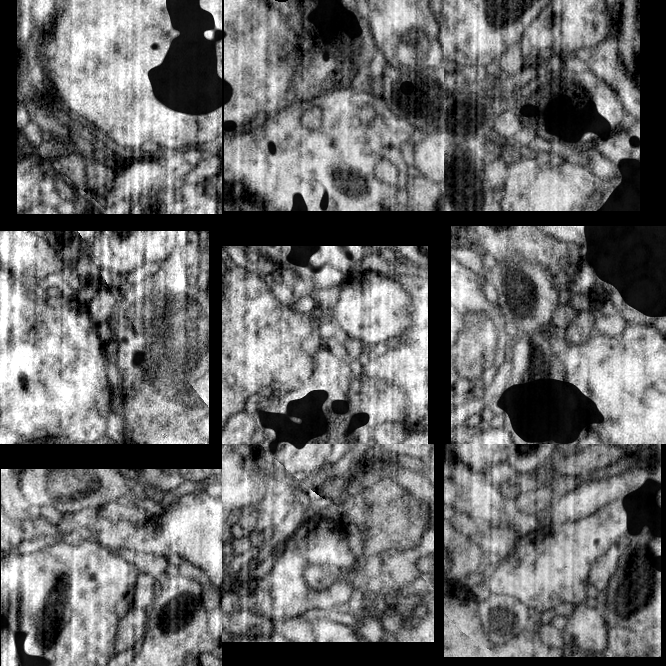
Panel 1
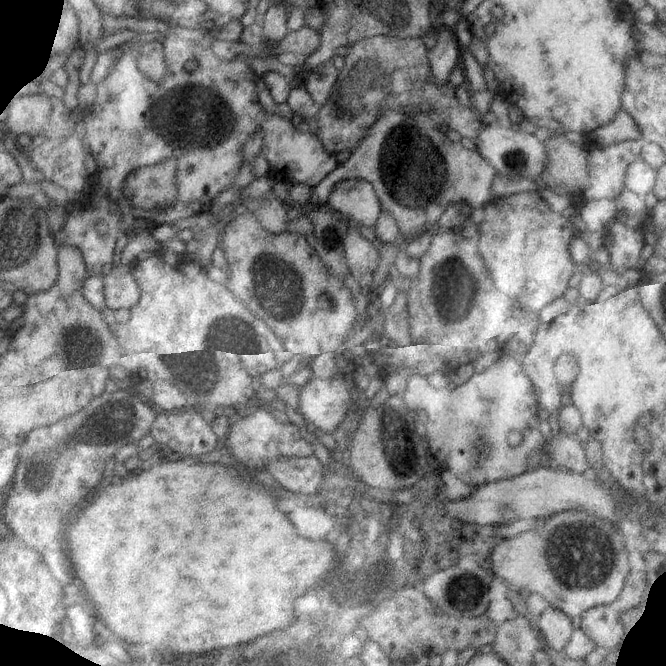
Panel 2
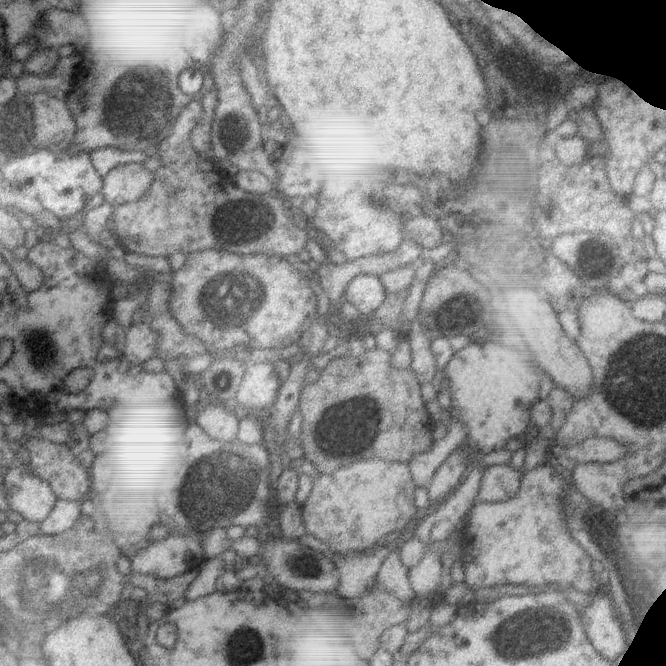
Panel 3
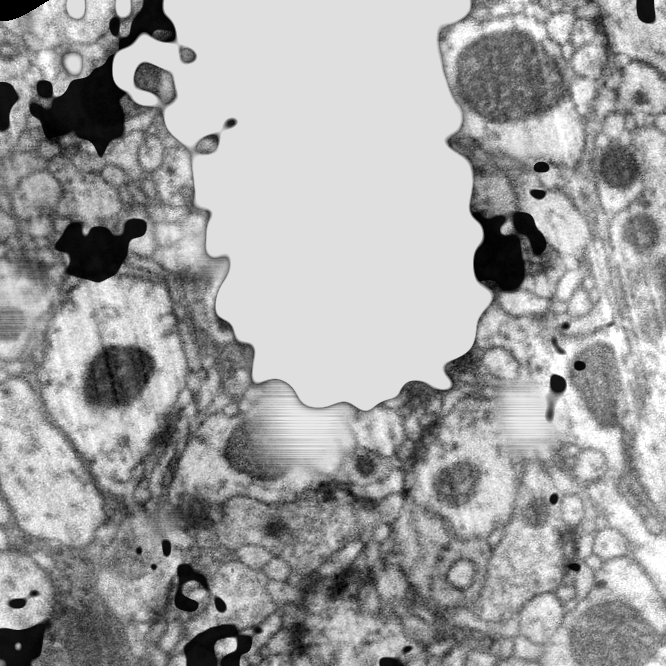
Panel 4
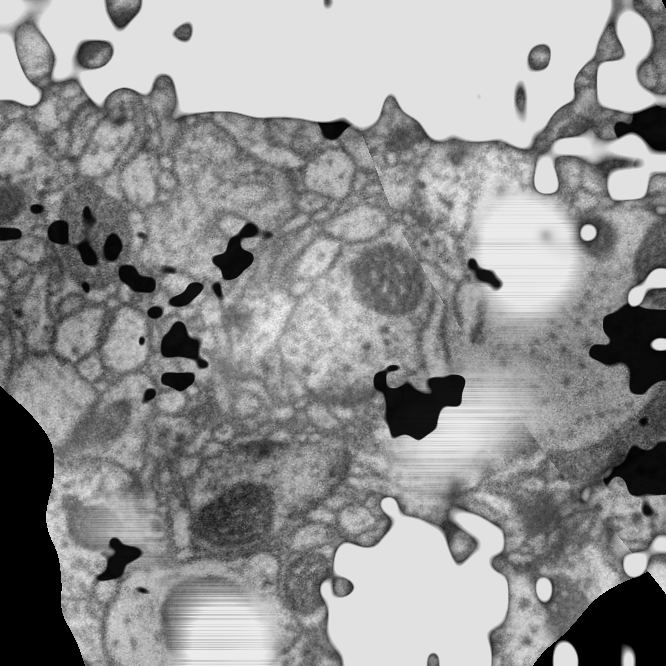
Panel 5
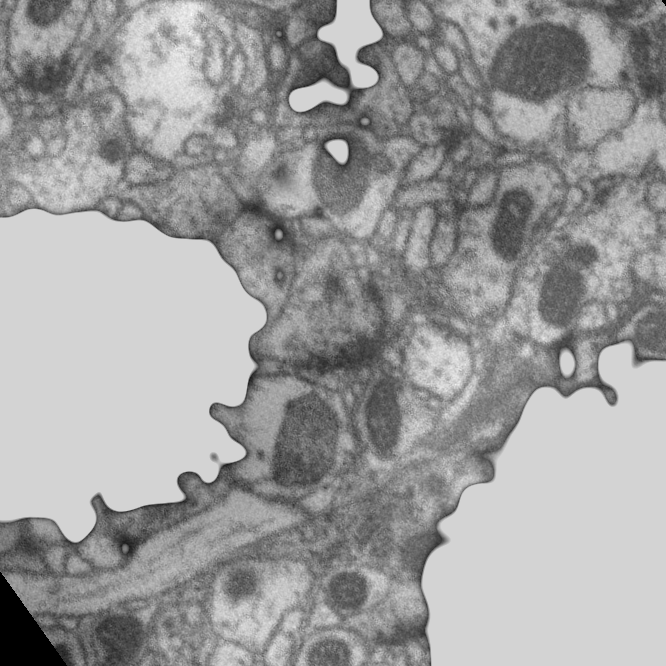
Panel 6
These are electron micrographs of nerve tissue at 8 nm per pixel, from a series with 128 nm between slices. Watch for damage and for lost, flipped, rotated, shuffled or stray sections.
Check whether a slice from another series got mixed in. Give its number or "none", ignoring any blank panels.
5

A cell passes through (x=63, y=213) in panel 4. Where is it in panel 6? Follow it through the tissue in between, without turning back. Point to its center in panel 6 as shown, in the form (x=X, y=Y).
(x=66, y=187)

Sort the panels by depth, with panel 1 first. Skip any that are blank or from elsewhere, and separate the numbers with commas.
1, 4, 3, 2, 6

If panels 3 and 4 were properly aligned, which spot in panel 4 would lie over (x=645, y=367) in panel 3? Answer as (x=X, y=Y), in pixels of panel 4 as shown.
(x=527, y=76)

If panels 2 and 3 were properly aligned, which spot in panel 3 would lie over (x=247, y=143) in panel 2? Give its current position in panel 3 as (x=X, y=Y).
(x=99, y=371)

